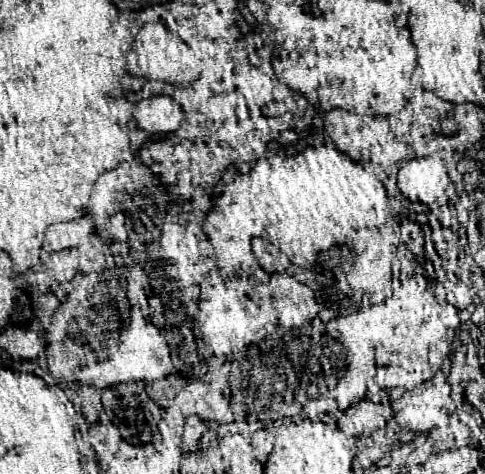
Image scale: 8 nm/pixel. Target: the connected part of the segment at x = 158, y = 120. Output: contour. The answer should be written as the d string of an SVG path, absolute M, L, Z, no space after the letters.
M155 95L137 103L135 119L139 127L149 133L171 133L179 127L183 119L183 109L173 97Z

